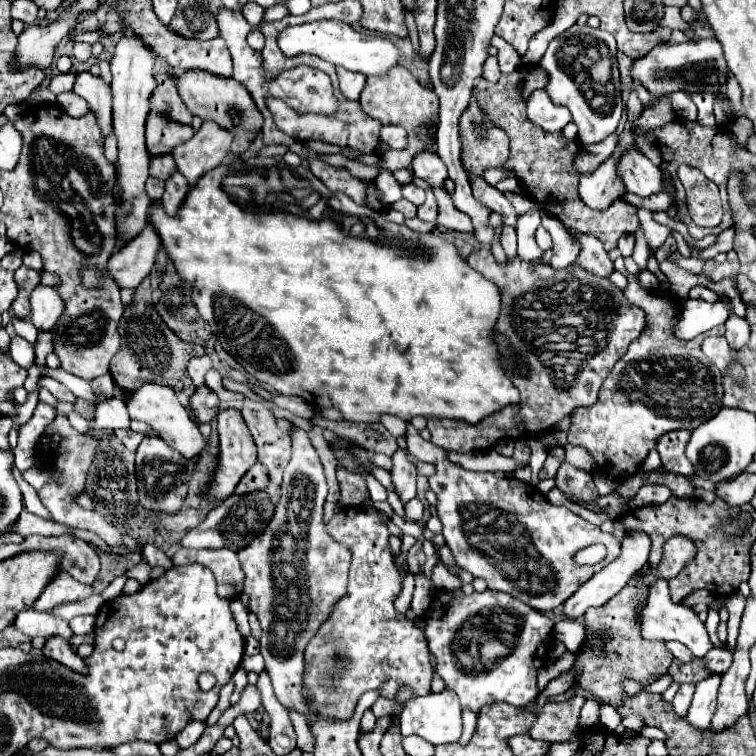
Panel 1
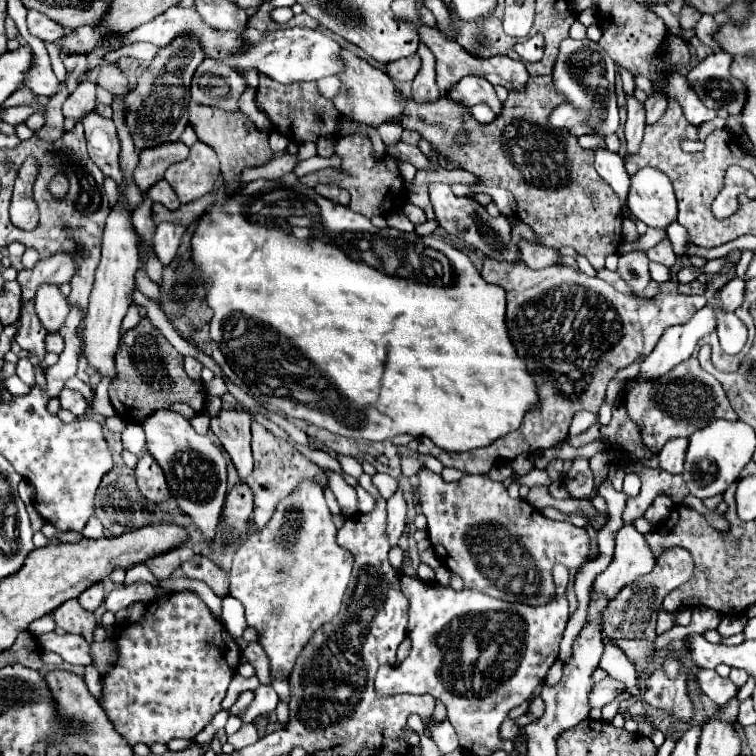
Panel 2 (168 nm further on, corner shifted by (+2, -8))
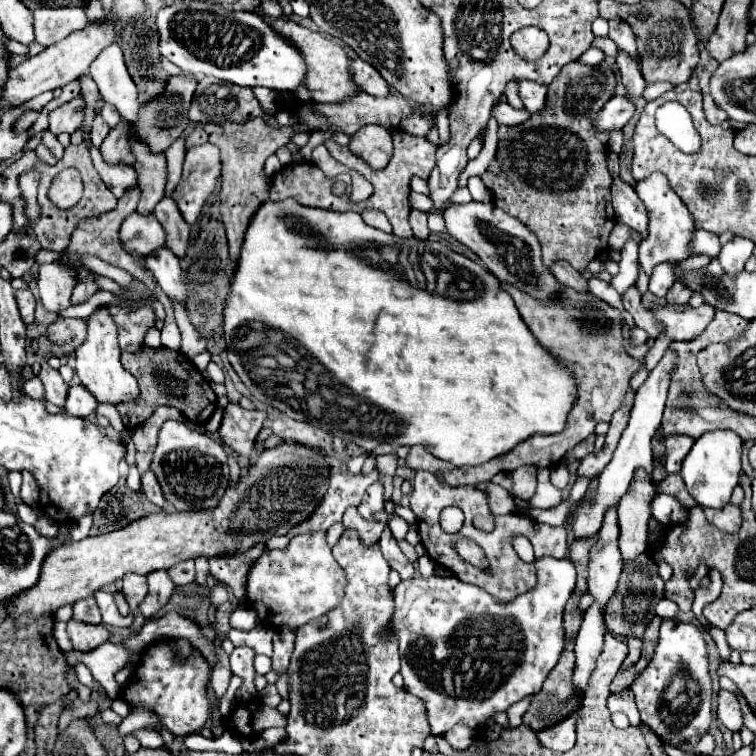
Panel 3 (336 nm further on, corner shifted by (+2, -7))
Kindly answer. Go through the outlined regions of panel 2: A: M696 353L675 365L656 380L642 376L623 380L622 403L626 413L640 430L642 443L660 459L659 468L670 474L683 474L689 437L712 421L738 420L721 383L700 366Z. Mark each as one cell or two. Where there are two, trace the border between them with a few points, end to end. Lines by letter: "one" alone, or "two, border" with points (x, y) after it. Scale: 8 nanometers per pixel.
A: two, border (688, 438), (670, 438), (657, 454)

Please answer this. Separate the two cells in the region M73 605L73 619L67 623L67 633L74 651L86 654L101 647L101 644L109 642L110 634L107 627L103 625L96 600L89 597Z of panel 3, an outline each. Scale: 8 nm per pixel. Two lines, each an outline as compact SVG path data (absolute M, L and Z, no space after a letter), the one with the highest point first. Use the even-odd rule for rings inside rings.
M93 597L76 602L73 609L73 620L84 624L103 624L96 600Z
M71 619L67 625L67 633L74 646L74 651L86 654L101 647L101 644L109 642L110 634L103 624L84 624Z

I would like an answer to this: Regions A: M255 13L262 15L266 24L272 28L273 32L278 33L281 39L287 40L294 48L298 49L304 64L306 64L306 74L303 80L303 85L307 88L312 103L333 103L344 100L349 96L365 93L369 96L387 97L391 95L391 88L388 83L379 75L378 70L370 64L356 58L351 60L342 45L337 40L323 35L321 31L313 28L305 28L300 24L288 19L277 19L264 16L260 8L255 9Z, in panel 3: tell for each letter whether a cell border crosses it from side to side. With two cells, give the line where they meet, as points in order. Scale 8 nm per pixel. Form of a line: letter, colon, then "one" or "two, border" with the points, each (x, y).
A: two, border (351, 60), (348, 64), (350, 80), (360, 91)

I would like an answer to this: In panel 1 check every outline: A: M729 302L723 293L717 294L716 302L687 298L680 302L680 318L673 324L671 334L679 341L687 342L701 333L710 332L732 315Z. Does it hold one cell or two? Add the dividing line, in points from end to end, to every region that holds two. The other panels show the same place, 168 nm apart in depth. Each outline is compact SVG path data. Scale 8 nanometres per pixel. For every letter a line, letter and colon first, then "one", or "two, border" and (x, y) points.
A: one

